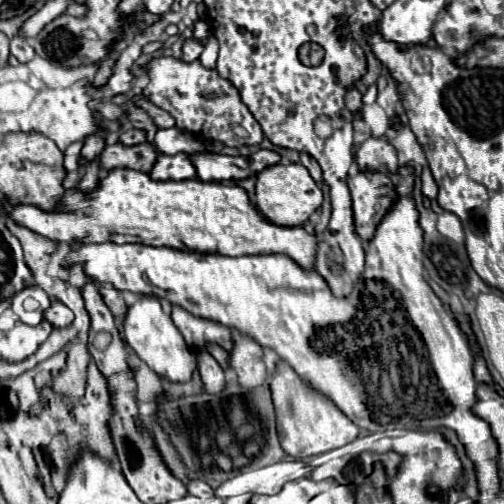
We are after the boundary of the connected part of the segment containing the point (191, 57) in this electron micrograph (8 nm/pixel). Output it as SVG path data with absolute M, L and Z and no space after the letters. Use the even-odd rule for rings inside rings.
M187 39L185 45L183 45L183 61L187 61L187 63L197 61L199 55L201 55L201 51L203 51L203 45L201 43L197 43L193 39Z

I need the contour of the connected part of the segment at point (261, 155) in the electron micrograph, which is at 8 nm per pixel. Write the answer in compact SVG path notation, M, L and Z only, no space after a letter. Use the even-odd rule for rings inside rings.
M261 149L249 157L229 157L229 155L217 155L217 153L191 155L191 161L193 161L201 181L247 179L271 165L277 165L279 159L281 157L275 151L265 151L265 149Z

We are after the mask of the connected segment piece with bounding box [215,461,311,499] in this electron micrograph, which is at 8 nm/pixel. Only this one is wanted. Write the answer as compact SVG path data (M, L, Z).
M281 461L275 465L267 465L261 469L253 469L247 473L241 473L233 479L223 481L217 489L215 495L221 499L241 495L241 493L259 493L259 495L275 495L283 489L287 481L307 477L309 467L301 461Z

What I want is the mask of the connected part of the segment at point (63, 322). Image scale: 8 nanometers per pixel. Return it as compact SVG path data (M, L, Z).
M53 301L51 307L45 311L45 319L53 327L69 327L73 323L73 311L59 301Z

